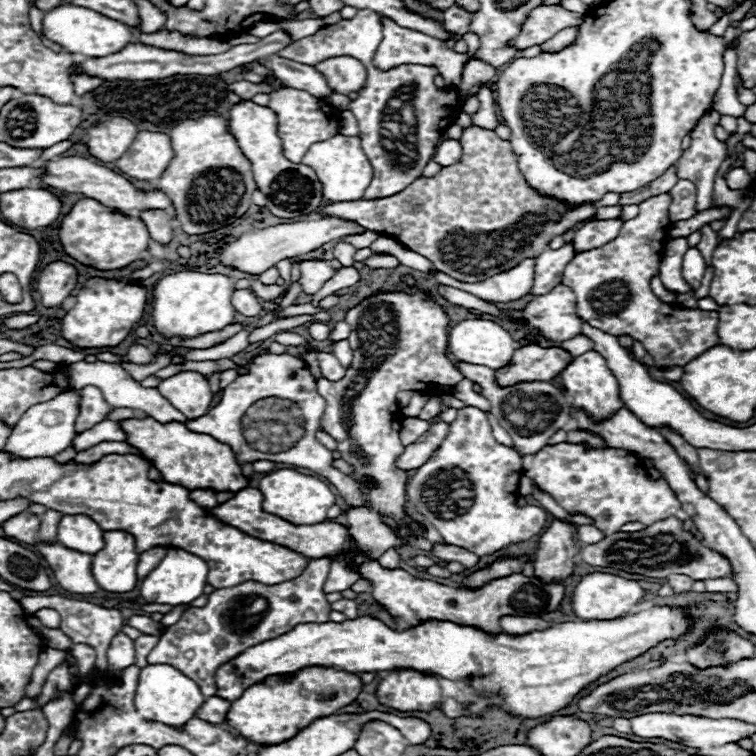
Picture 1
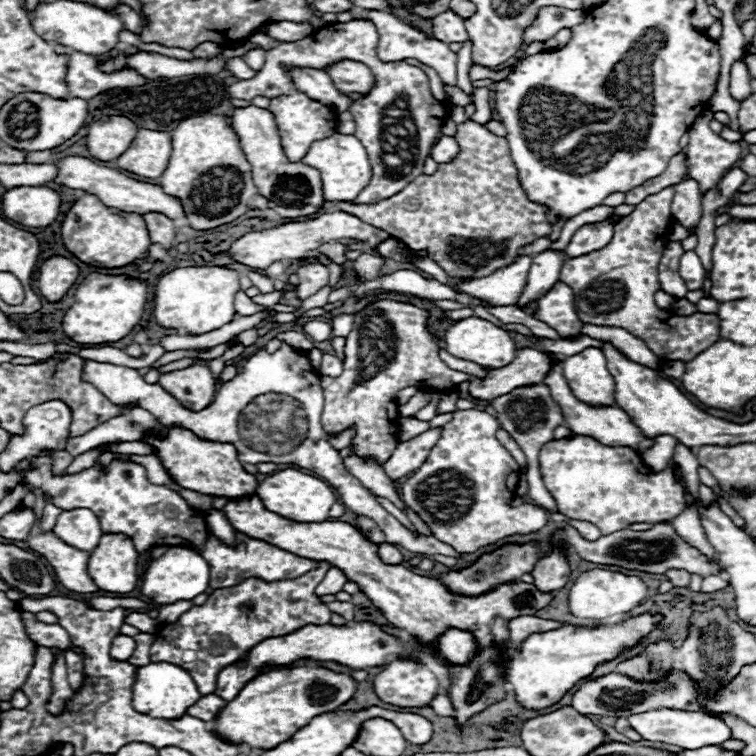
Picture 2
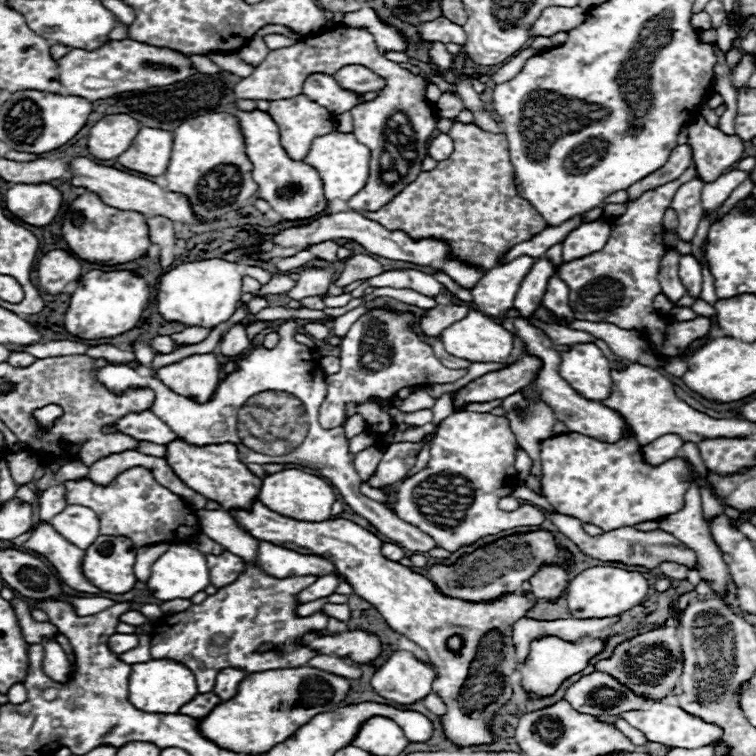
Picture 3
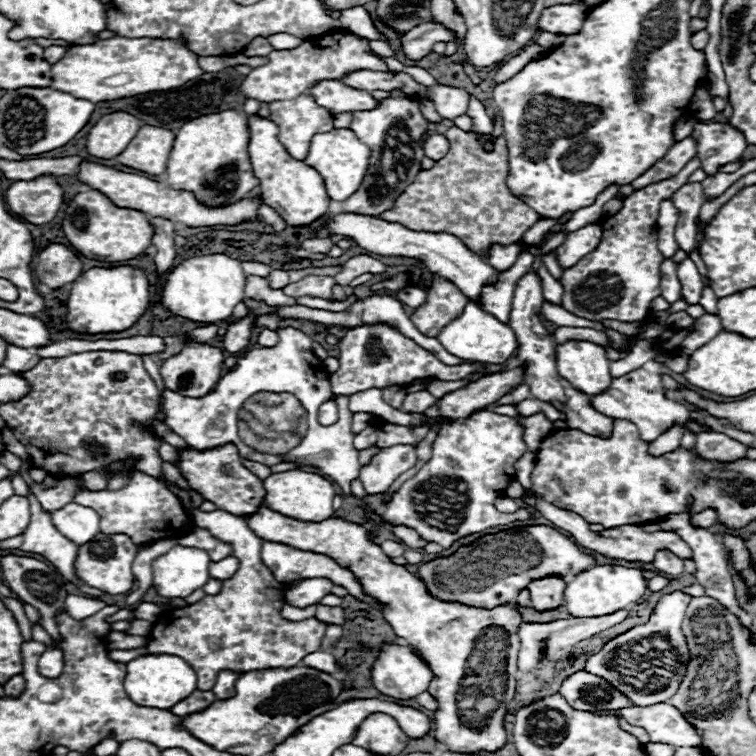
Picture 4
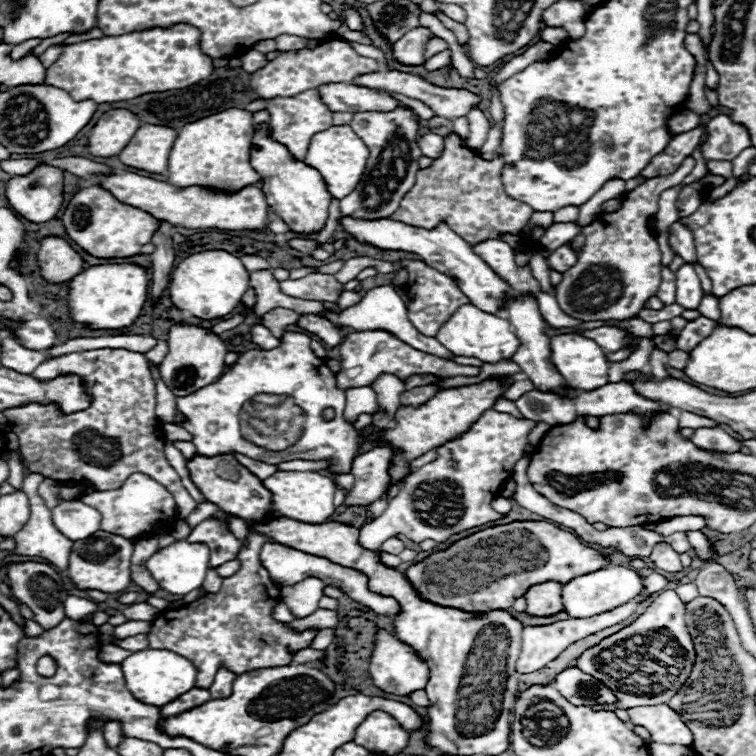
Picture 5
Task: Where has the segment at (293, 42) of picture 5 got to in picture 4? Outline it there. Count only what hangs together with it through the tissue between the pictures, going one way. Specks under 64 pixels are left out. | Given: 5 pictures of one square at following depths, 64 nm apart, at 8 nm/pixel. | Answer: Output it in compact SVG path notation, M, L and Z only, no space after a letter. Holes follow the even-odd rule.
M272 34L272 36L268 36L268 42L272 44L272 48L284 48L284 50L302 44L300 38L296 38L296 36L288 36L288 34Z

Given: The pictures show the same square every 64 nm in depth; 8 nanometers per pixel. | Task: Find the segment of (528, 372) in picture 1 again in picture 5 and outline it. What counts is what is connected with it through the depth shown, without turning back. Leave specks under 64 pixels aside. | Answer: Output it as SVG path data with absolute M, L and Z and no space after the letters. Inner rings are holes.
M488 378L480 384L470 384L470 386L460 386L460 388L448 388L438 392L430 402L426 402L420 408L400 408L396 412L396 428L386 432L386 438L392 442L394 448L404 448L404 456L394 458L394 466L390 470L392 482L402 480L410 468L404 464L404 458L418 458L424 452L436 448L438 444L444 444L446 440L454 438L456 434L462 434L478 416L492 408L494 402L502 396L504 392L504 380L502 378Z

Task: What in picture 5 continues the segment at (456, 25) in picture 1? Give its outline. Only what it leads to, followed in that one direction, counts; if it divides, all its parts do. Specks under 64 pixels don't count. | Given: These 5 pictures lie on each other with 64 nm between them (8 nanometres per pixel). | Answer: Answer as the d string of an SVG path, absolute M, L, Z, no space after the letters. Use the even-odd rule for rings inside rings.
M414 28L410 30L404 38L400 38L396 44L394 44L394 58L400 62L400 64L422 64L424 62L424 50L426 50L426 44L434 38L434 34L428 30L428 28Z

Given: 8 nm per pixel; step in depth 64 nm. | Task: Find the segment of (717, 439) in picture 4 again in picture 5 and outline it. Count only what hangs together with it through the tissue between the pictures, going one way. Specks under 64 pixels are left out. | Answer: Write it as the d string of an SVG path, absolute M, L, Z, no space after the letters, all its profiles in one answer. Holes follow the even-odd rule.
M720 426L718 428L698 428L698 430L694 430L692 442L698 448L710 450L710 452L726 452L726 454L740 452L740 442Z

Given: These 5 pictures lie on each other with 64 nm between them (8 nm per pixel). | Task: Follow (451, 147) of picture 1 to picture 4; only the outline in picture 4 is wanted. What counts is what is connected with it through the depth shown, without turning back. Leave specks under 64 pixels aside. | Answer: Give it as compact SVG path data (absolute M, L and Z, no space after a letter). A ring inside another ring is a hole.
M434 134L434 136L428 136L426 140L424 140L424 152L426 152L426 156L428 158L432 158L432 160L440 160L440 158L444 158L446 156L446 152L450 150L450 142L448 142L448 138L444 136L444 134Z

